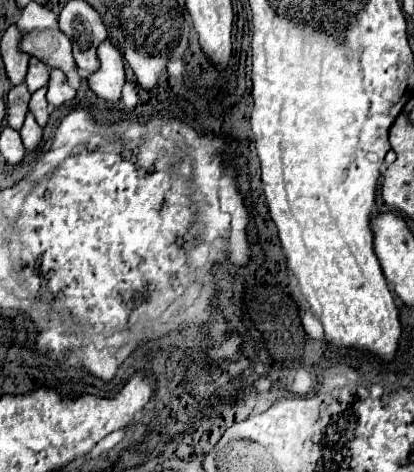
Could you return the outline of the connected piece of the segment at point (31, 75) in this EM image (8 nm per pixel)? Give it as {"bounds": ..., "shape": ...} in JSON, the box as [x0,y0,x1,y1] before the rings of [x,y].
{"bounds":[25,57,51,93],"shape":[[[31,57],[29,71],[27,71],[27,77],[25,77],[25,83],[29,87],[29,93],[35,93],[37,89],[45,87],[49,83],[49,73],[51,73],[51,69],[41,59]]]}

